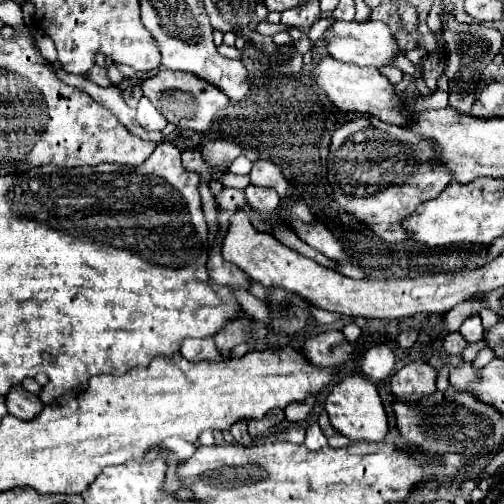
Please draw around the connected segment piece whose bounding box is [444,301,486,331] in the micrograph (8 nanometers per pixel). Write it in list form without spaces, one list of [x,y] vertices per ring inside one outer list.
[[[464,301],[464,303],[456,305],[454,309],[450,309],[450,311],[446,313],[446,323],[444,323],[444,327],[446,327],[448,331],[458,331],[460,325],[462,325],[462,321],[464,321],[468,315],[472,315],[472,313],[478,313],[482,307],[486,307],[486,303],[480,303],[480,301]]]

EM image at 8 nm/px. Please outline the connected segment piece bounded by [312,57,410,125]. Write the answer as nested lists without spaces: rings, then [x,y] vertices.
[[[322,57],[320,61],[314,63],[314,71],[312,71],[312,79],[318,83],[318,87],[326,93],[328,101],[334,105],[336,111],[340,111],[342,115],[374,115],[382,121],[388,123],[404,123],[410,121],[410,111],[406,107],[402,107],[402,97],[398,99],[392,93],[392,85],[388,83],[388,79],[376,69],[376,67],[360,67],[360,65],[352,65],[352,63],[340,63],[332,57]]]

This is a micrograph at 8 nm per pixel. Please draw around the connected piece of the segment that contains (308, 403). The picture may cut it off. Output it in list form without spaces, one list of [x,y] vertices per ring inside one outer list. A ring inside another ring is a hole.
[[[308,395],[304,401],[294,401],[294,403],[290,403],[290,405],[284,409],[286,421],[292,421],[292,423],[304,421],[304,419],[310,415],[310,411],[312,411],[314,405],[316,405],[316,397],[314,397],[314,395]]]

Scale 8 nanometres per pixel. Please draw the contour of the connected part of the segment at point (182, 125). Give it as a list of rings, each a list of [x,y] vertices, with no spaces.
[[[160,71],[154,77],[146,79],[142,85],[144,97],[152,101],[152,105],[164,115],[164,119],[178,129],[194,129],[200,135],[208,135],[212,125],[224,119],[230,99],[212,83],[196,77],[194,73],[184,71]]]

